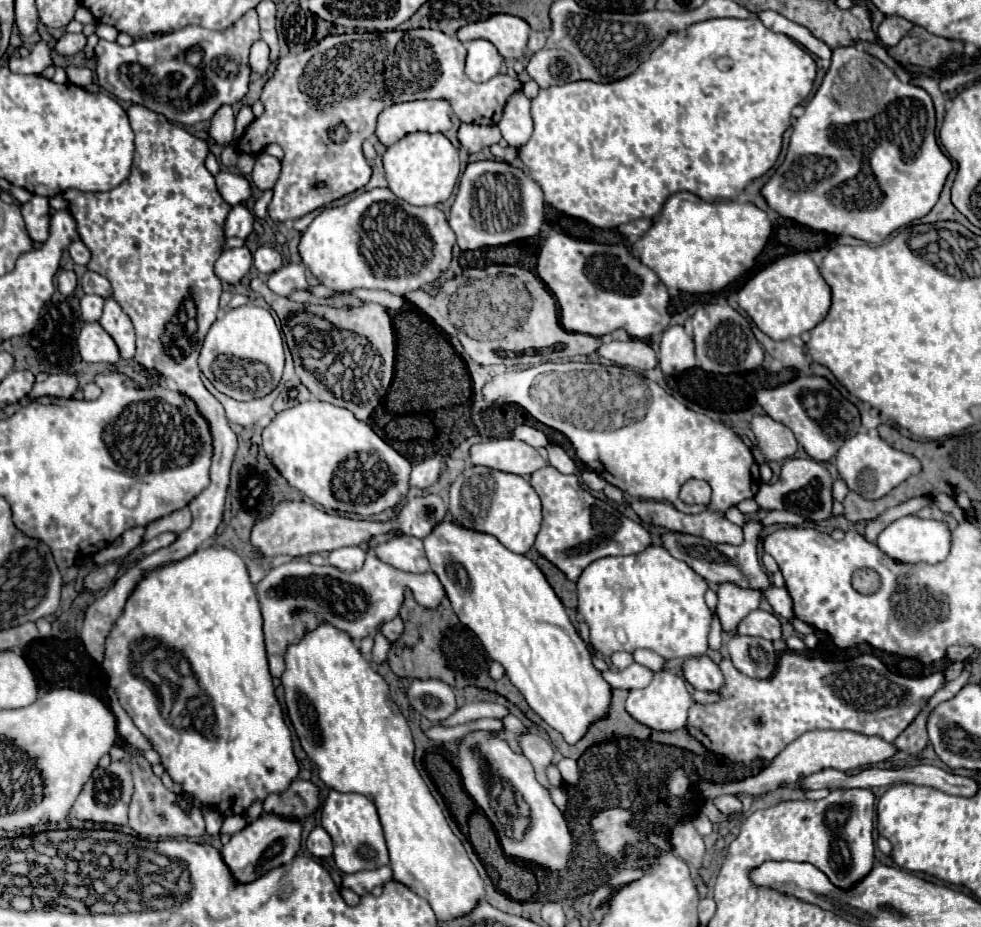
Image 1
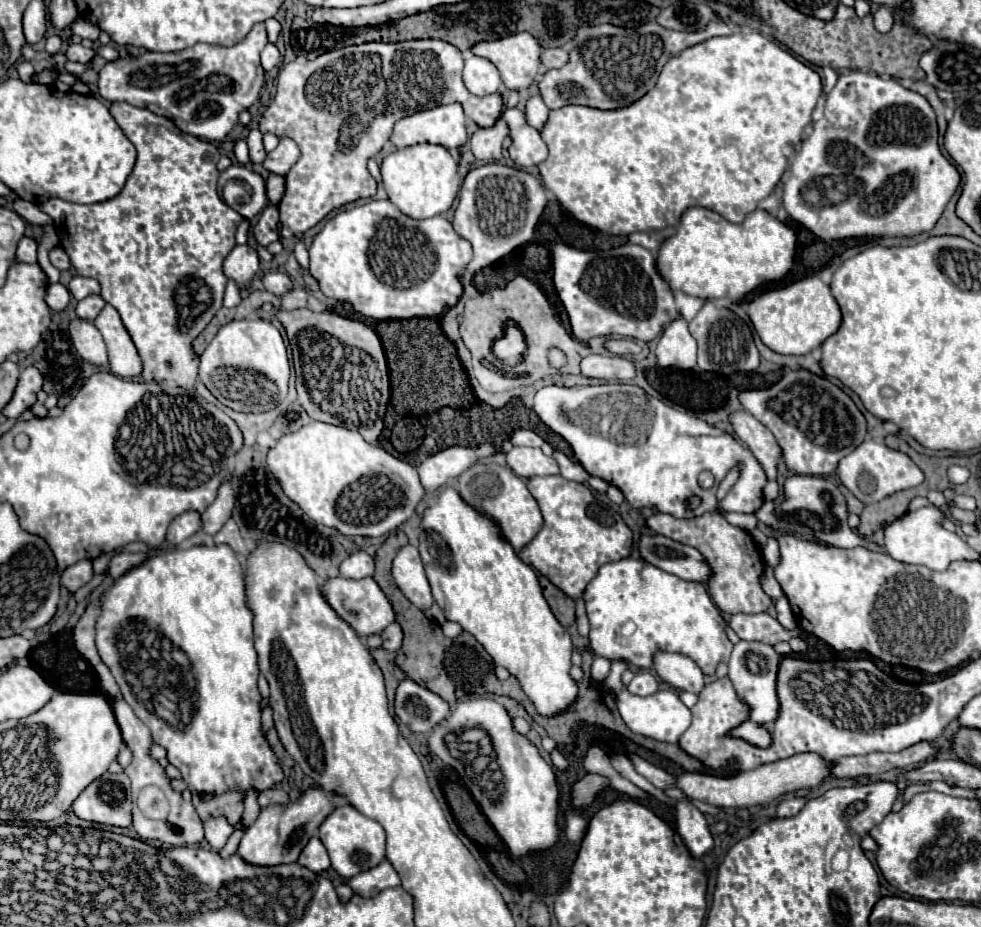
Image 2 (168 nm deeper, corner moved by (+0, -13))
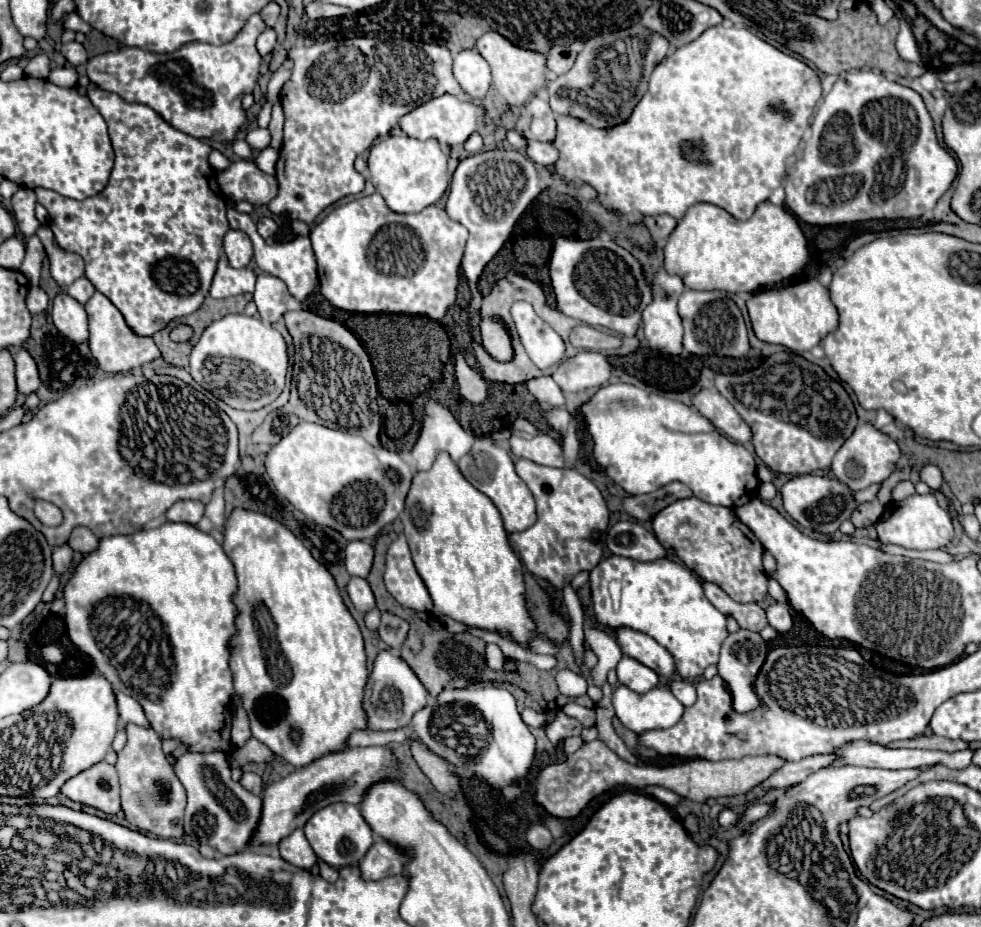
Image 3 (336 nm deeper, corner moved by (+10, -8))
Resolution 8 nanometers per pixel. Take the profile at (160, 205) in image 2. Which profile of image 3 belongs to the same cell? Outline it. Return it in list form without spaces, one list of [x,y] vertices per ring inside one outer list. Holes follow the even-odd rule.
[[[94,88],[90,96],[90,102],[108,124],[116,152],[106,188],[86,200],[72,200],[52,190],[36,188],[36,200],[48,210],[48,228],[56,234],[56,244],[84,258],[86,278],[122,312],[134,334],[152,338],[172,320],[194,314],[204,304],[220,260],[222,238],[230,230],[226,200],[216,184],[216,172],[208,164],[212,150],[208,144],[172,128],[158,112],[144,104],[130,104],[118,94],[100,88]]]

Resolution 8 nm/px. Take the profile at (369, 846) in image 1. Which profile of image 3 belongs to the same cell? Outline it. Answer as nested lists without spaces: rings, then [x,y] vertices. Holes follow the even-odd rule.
[[[330,804],[328,808],[322,808],[308,820],[304,832],[316,856],[334,868],[358,864],[374,842],[372,828],[354,804]]]

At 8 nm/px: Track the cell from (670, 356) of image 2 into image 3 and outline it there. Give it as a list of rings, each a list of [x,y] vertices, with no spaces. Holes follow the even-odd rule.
[[[646,274],[652,284],[654,300],[642,312],[644,334],[652,350],[678,356],[682,352],[682,320],[678,316],[678,298],[684,292],[680,276]]]

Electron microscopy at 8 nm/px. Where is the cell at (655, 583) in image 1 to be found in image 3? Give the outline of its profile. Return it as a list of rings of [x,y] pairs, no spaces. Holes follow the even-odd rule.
[[[624,556],[602,558],[598,562],[598,566],[590,572],[590,600],[594,606],[594,620],[600,626],[612,628],[612,630],[624,626],[624,628],[638,630],[638,632],[652,636],[658,644],[662,644],[674,656],[676,670],[682,678],[700,678],[710,664],[716,664],[720,646],[722,646],[724,638],[728,636],[726,616],[710,604],[710,600],[706,598],[706,594],[702,590],[702,582],[698,580],[698,576],[670,558],[662,558],[656,562],[638,562],[638,560],[630,560]],[[612,580],[622,584],[622,596],[620,596],[618,604],[612,602],[612,596],[608,590],[608,584]]]

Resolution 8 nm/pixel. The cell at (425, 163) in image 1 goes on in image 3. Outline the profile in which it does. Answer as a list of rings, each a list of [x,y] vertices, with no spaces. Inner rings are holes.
[[[390,136],[374,142],[368,156],[368,170],[378,194],[386,200],[388,208],[400,214],[420,212],[436,204],[446,192],[452,174],[446,168],[448,156],[440,150],[436,140],[416,140],[408,136]]]

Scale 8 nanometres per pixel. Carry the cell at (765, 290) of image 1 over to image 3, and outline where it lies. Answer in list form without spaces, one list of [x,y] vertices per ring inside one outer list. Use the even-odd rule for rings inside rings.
[[[829,266],[822,267],[814,277],[790,283],[786,288],[772,288],[752,294],[752,298],[746,302],[746,308],[758,340],[780,344],[798,354],[812,350],[826,334],[834,332],[838,328],[838,312],[830,300],[828,290],[833,272]]]

